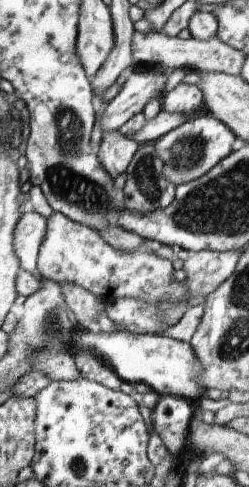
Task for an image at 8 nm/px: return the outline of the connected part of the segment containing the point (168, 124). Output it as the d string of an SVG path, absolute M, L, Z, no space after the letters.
M204 110L196 115L184 115L182 113L166 113L165 111L161 111L156 117L148 119L144 127L130 139L138 143L139 146L146 142L156 142L162 139L168 132L175 130L178 126L204 114L209 113Z

